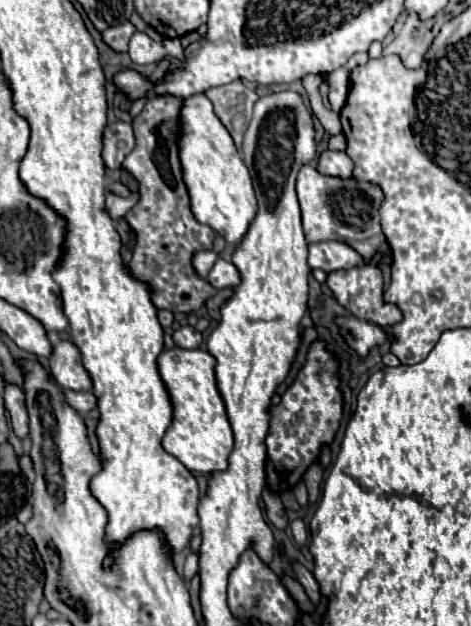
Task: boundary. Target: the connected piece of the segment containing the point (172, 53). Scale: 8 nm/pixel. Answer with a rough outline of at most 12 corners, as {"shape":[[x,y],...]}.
{"shape":[[136,31],[128,55],[136,65],[182,59],[180,39],[154,41]]}

